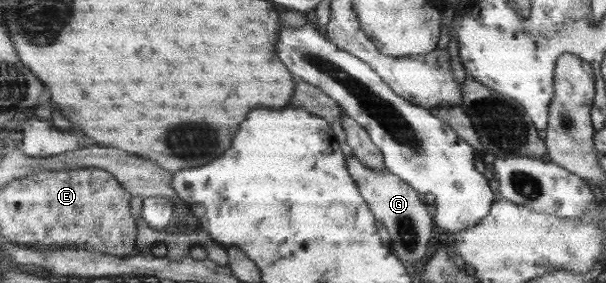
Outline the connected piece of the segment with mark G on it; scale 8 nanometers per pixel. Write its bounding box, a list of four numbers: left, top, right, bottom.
[349,156,436,265]

